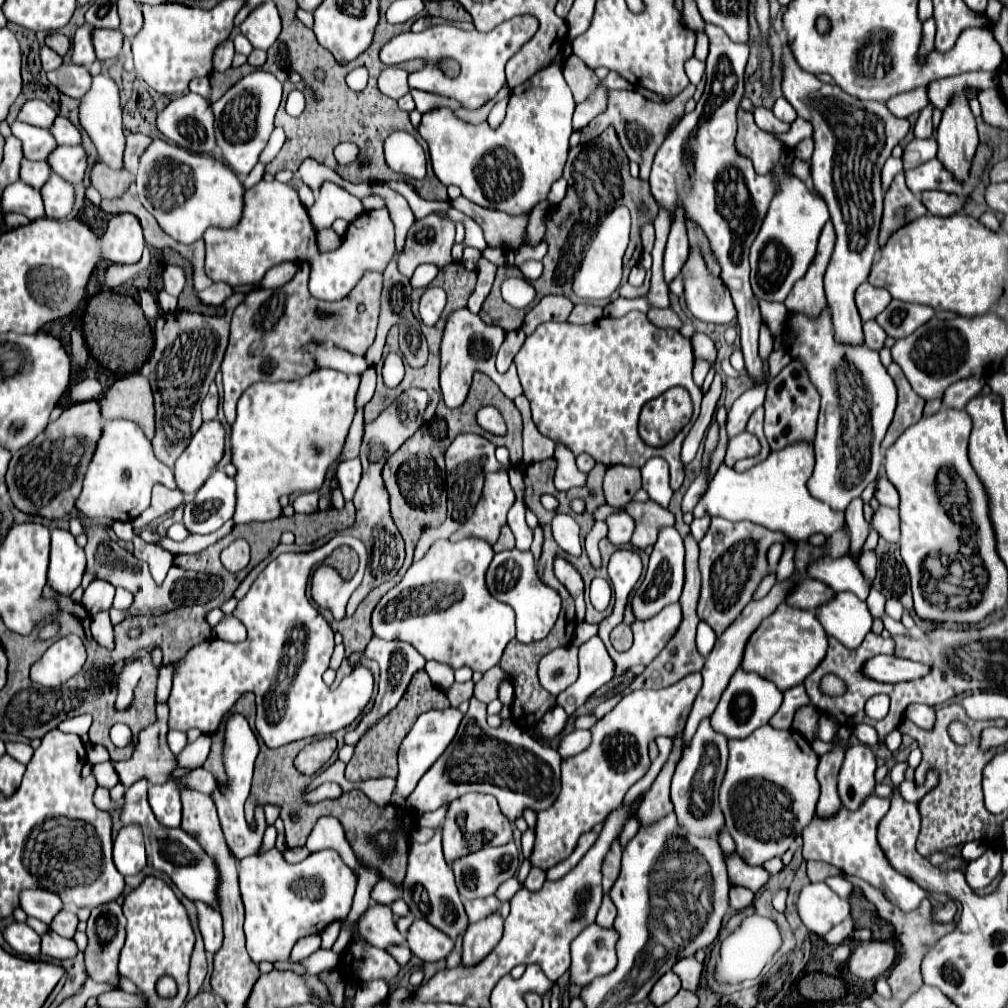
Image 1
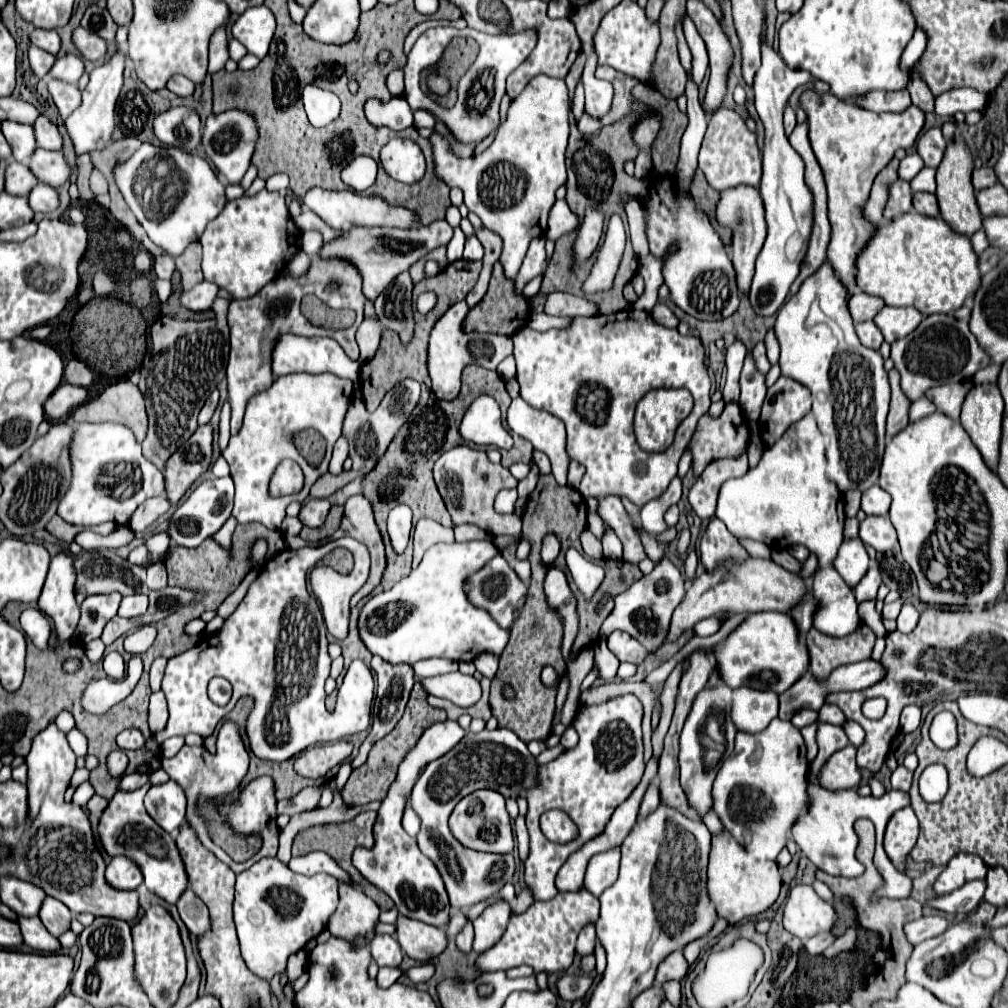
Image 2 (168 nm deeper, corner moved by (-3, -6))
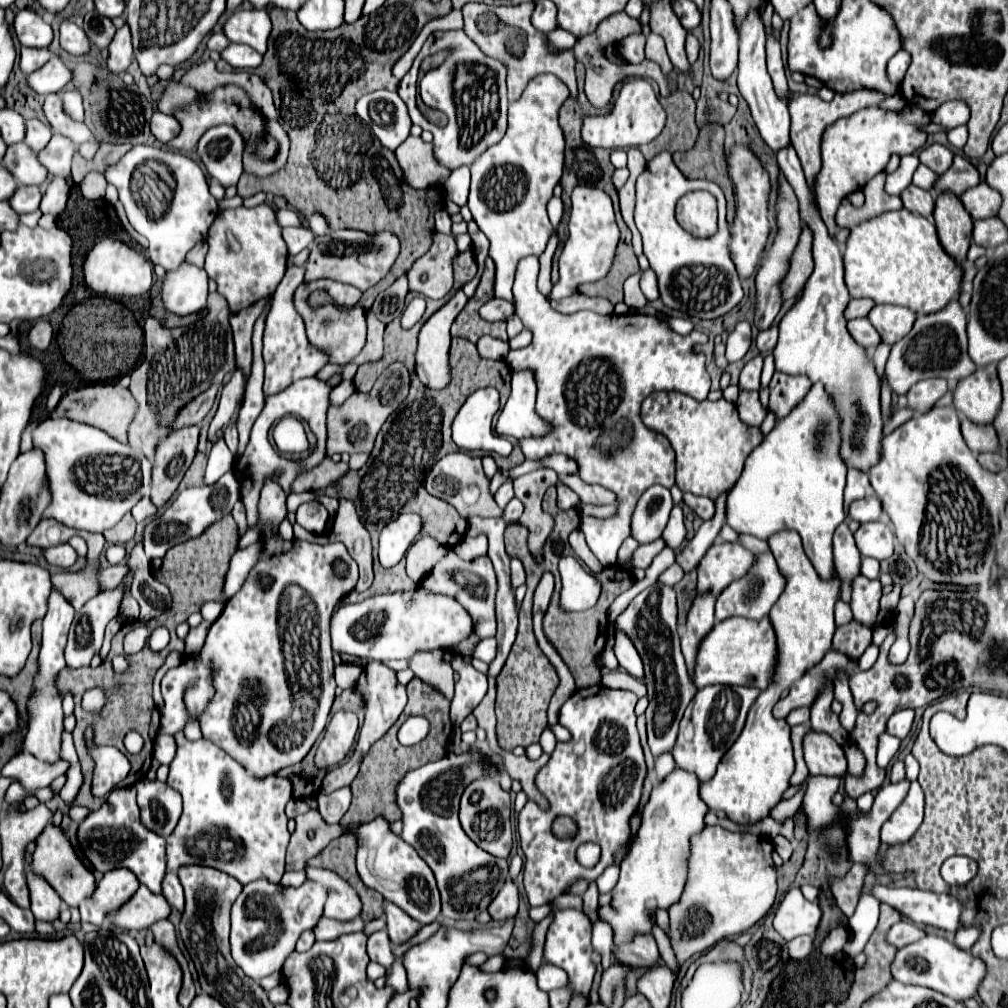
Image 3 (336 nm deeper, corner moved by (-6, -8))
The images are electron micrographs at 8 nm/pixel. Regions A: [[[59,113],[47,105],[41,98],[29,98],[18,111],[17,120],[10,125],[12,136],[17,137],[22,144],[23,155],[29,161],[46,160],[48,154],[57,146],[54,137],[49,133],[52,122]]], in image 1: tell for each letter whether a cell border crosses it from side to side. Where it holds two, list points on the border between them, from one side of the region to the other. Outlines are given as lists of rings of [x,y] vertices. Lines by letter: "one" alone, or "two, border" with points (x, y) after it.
A: two, border (17, 120), (33, 124), (48, 129)

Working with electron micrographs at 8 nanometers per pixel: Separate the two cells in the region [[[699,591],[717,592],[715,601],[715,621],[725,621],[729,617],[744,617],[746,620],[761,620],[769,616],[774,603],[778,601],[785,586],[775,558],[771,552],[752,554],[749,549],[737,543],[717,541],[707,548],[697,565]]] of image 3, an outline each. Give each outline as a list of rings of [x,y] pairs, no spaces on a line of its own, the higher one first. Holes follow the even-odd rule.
[[[717,541],[707,548],[697,565],[699,591],[721,593],[733,579],[743,577],[754,564],[754,554],[743,545]]]
[[[771,552],[754,554],[754,564],[743,577],[732,580],[715,601],[715,621],[725,621],[729,617],[744,617],[746,620],[761,620],[769,616],[774,603],[778,601],[785,586],[775,558]]]

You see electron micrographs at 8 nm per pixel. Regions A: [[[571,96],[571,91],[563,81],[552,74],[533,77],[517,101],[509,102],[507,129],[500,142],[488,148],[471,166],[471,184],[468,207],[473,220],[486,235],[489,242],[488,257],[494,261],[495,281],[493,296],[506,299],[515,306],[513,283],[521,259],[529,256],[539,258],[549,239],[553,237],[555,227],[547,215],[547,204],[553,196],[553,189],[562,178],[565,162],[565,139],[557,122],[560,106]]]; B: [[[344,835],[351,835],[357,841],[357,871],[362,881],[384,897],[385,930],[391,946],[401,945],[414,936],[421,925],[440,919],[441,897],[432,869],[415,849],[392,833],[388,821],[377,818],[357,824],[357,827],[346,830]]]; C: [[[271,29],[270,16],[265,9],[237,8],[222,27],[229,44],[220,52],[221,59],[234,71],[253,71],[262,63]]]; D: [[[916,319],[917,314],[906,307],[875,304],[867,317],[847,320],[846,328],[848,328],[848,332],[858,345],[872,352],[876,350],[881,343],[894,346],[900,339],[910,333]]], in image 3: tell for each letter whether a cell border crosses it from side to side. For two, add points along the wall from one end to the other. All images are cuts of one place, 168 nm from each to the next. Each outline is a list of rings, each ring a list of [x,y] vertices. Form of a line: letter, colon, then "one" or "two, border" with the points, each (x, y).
A: one
B: two, border (385, 901), (393, 902), (421, 924)
C: two, border (229, 42), (248, 44), (262, 54)
D: two, border (867, 317), (878, 333), (881, 342)

